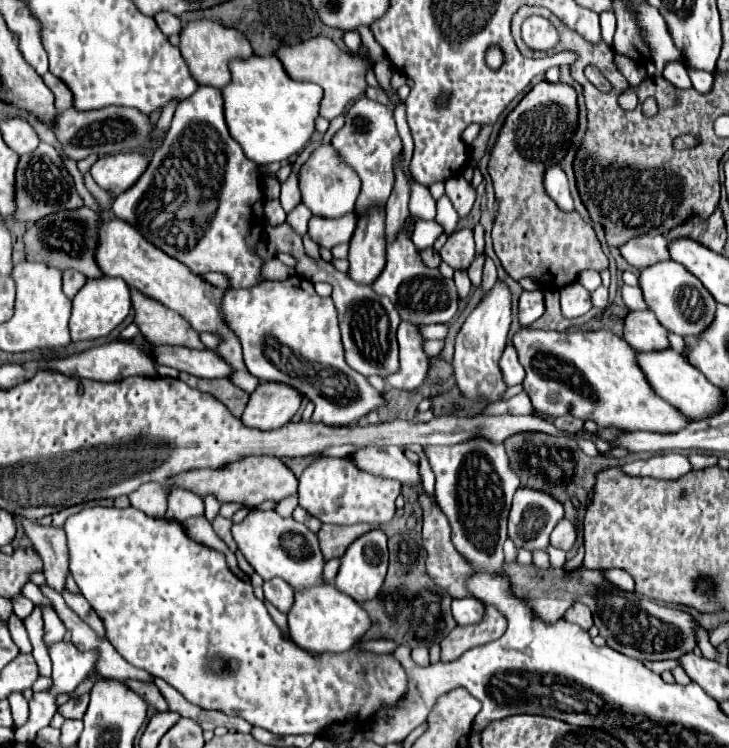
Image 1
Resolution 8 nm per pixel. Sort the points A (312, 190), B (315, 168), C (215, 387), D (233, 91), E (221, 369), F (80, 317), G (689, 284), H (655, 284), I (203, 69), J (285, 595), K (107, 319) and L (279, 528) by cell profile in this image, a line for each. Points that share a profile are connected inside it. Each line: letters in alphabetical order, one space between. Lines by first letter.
A B
C
D
E
F K
G H
I
J
L

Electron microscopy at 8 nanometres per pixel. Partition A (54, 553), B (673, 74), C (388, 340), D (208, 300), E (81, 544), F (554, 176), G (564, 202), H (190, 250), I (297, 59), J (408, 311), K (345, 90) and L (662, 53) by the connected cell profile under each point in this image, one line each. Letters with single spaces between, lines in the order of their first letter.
A
B
C
D
E
F G
H
I K
J
L

